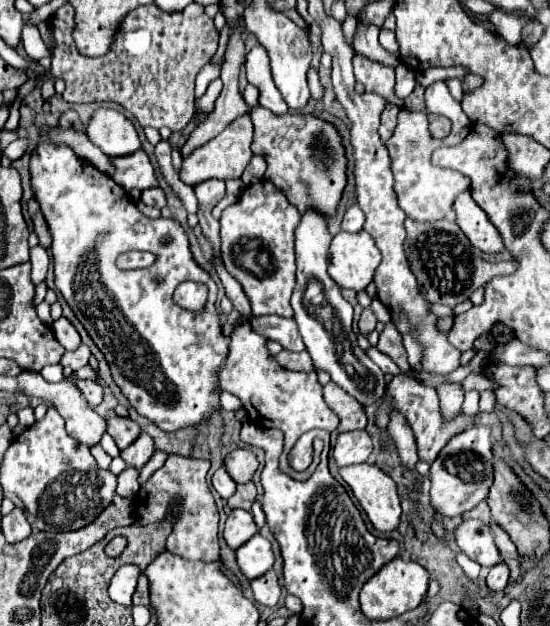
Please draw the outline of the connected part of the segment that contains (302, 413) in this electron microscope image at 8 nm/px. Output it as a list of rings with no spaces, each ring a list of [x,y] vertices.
[[[242,317],[230,333],[230,355],[224,369],[220,371],[220,381],[224,391],[236,395],[242,401],[248,421],[260,427],[278,427],[280,431],[284,431],[286,445],[280,456],[280,469],[295,480],[306,481],[320,463],[320,452],[319,458],[313,460],[306,471],[296,473],[288,460],[290,449],[294,447],[298,437],[310,429],[334,431],[338,427],[338,415],[326,405],[322,397],[322,385],[318,383],[316,373],[288,371],[280,367],[278,361],[274,361],[274,357],[268,353],[266,339],[256,335],[250,321]]]

